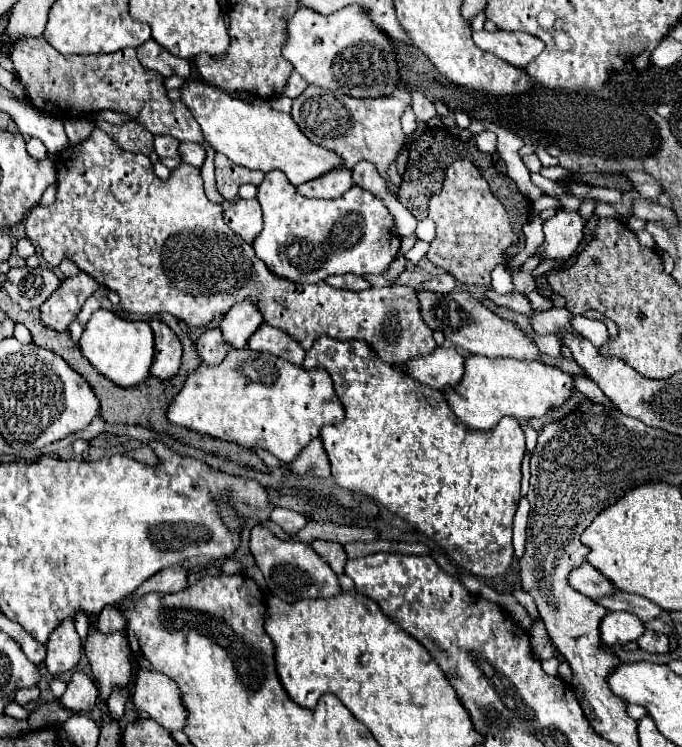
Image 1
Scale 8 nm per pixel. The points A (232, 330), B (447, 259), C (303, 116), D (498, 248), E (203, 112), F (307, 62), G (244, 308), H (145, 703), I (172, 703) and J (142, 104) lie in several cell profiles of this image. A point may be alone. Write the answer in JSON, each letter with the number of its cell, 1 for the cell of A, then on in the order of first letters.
{"A":1,"B":2,"C":3,"D":2,"E":4,"F":5,"G":1,"H":6,"I":6,"J":7}

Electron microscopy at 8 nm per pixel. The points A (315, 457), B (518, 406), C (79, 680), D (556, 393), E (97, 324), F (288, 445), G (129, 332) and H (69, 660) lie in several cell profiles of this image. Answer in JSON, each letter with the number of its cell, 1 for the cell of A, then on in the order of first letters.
{"A":1,"B":2,"C":3,"D":2,"E":4,"F":5,"G":4,"H":6}

